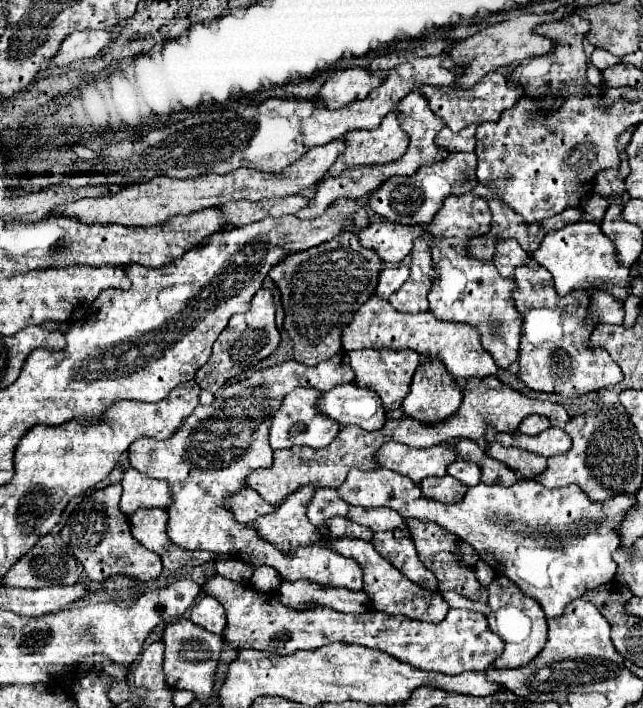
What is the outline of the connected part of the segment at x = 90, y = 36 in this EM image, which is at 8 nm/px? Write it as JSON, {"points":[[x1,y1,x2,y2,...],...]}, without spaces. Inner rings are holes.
{"points":[[83,30,69,34,53,58,53,66,67,68,71,62,97,56,111,40,109,30]]}

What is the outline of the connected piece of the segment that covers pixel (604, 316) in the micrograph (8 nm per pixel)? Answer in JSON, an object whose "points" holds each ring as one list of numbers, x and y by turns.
{"points":[[595,294,589,312,599,320,599,324,621,324,623,322,623,302,611,294]]}

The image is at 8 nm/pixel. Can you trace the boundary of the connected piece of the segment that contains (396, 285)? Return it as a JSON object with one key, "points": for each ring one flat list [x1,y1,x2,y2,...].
{"points":[[407,262,397,264,397,266,387,266,381,274,379,274,379,282,377,282,377,290,375,294,383,300,387,300,393,292,397,292,403,282,409,278,409,266]]}

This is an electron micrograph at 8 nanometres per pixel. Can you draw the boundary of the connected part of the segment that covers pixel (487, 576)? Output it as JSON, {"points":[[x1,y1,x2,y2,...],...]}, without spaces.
{"points":[[479,562,479,564,477,564,477,580,479,580,483,586,489,586,493,578,495,578,493,568,487,566,485,562]]}

